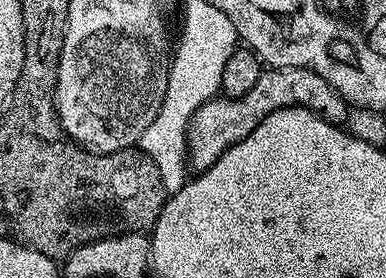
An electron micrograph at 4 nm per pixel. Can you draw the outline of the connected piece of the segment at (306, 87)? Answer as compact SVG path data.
M299 66L269 68L262 71L259 82L255 82L255 86L251 86L243 98L221 94L195 110L187 130L188 167L194 173L206 172L226 150L243 142L243 138L247 138L247 134L251 134L251 130L255 130L255 126L259 126L267 114L284 108L306 108L338 126L344 125L344 120L351 113L351 106L337 93L335 86L331 86L327 78L319 78L315 70Z

